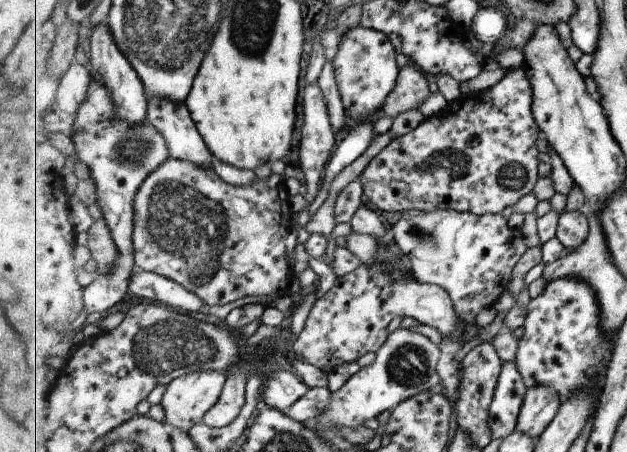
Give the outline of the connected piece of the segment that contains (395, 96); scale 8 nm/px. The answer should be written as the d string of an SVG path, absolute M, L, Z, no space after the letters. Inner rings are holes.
M413 62L402 67L396 88L389 94L382 111L385 115L396 117L411 110L418 110L431 95L429 77Z

